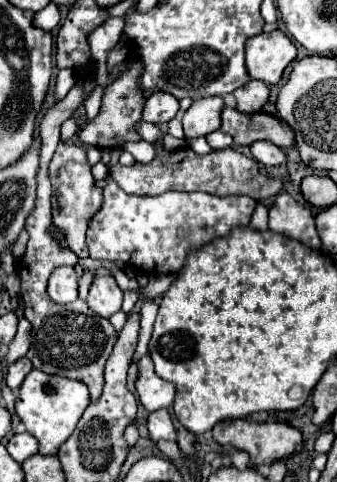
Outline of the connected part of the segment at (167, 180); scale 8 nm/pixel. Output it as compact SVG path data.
M156 143L156 157L152 163L136 163L132 167L116 163L114 167L110 167L110 175L126 193L136 195L160 195L166 191L204 191L210 195L248 195L260 201L282 189L282 181L258 173L256 159L248 159L230 147L212 151L210 155L196 155L190 147L166 151L160 143Z

